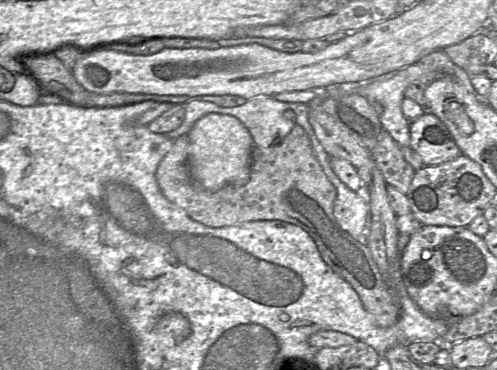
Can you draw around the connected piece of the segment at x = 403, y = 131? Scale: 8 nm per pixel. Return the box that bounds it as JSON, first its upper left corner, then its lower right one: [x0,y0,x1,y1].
[361,63,438,147]

